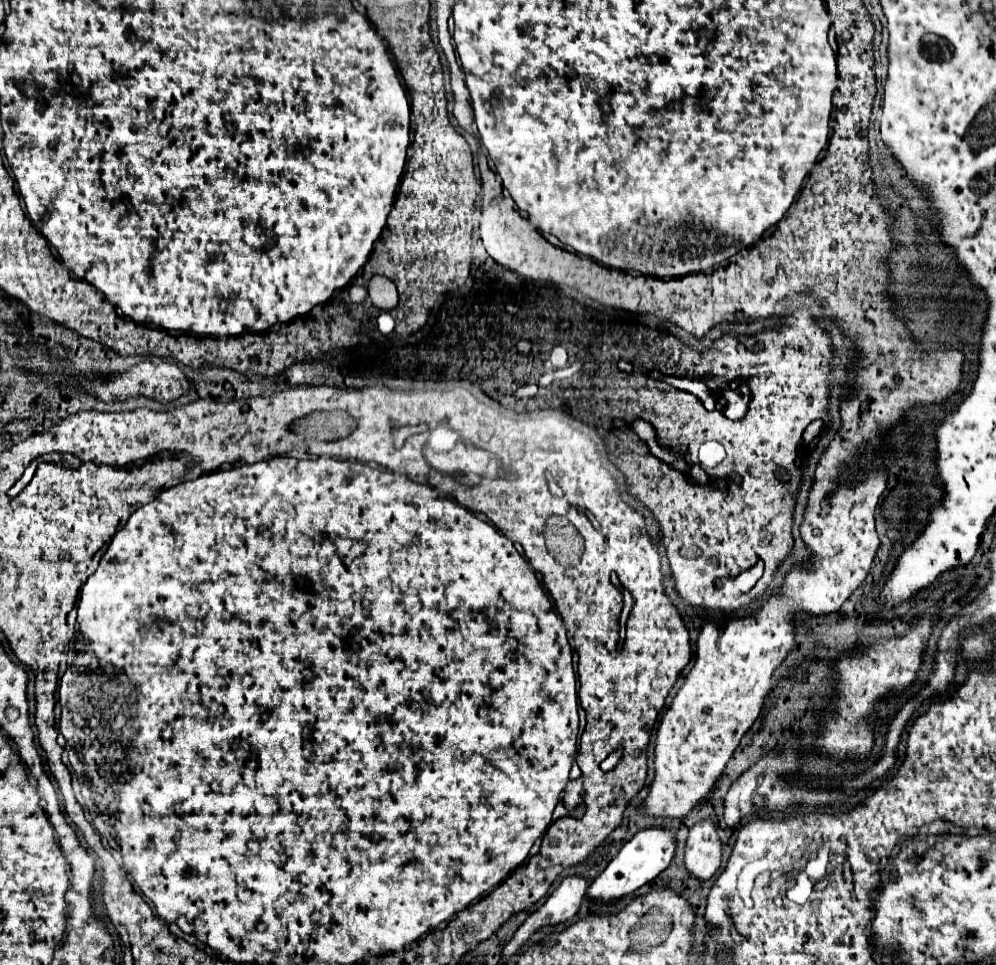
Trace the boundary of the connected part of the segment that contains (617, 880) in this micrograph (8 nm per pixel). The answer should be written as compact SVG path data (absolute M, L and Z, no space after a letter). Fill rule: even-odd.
M661 827L637 831L637 833L621 847L621 851L617 853L617 857L607 865L607 869L591 883L587 895L589 895L591 899L599 901L599 903L605 903L605 905L615 903L615 901L621 899L625 893L633 893L633 891L639 889L641 885L653 881L661 871L665 871L665 869L669 867L669 863L673 861L675 851L677 851L675 833L665 831L665 829L661 829Z

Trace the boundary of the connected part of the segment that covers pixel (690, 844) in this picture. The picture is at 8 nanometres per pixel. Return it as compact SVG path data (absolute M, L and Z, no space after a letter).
M711 819L695 823L687 837L685 865L687 871L699 879L711 879L721 867L723 843L717 833L717 825Z

